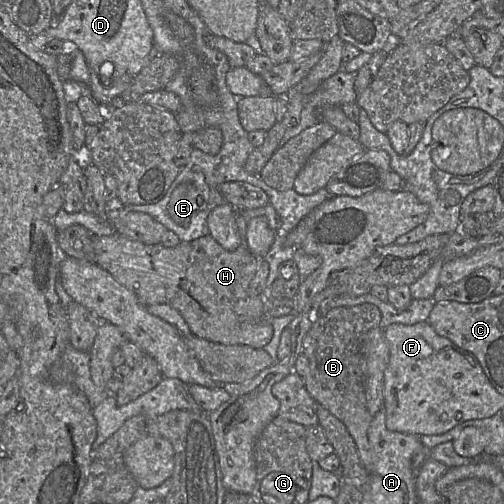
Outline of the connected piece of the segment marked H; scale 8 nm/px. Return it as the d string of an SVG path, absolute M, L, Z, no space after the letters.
M118 234L92 236L92 242L96 264L133 291L142 304L172 306L181 314L194 336L224 345L248 345L261 349L270 342L273 327L270 320L264 319L264 297L249 294L249 285L258 270L259 260L248 248L240 245L236 250L228 251L211 234L189 242L181 241L172 248L165 247L162 243L147 245Z

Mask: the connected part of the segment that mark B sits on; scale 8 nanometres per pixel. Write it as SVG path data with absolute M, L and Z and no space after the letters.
M373 304L332 308L325 316L325 328L317 339L315 353L309 358L310 373L304 378L306 389L316 403L345 424L367 472L371 471L372 464L367 433L373 416L366 406L363 344L364 334L379 327L380 320L381 312Z

